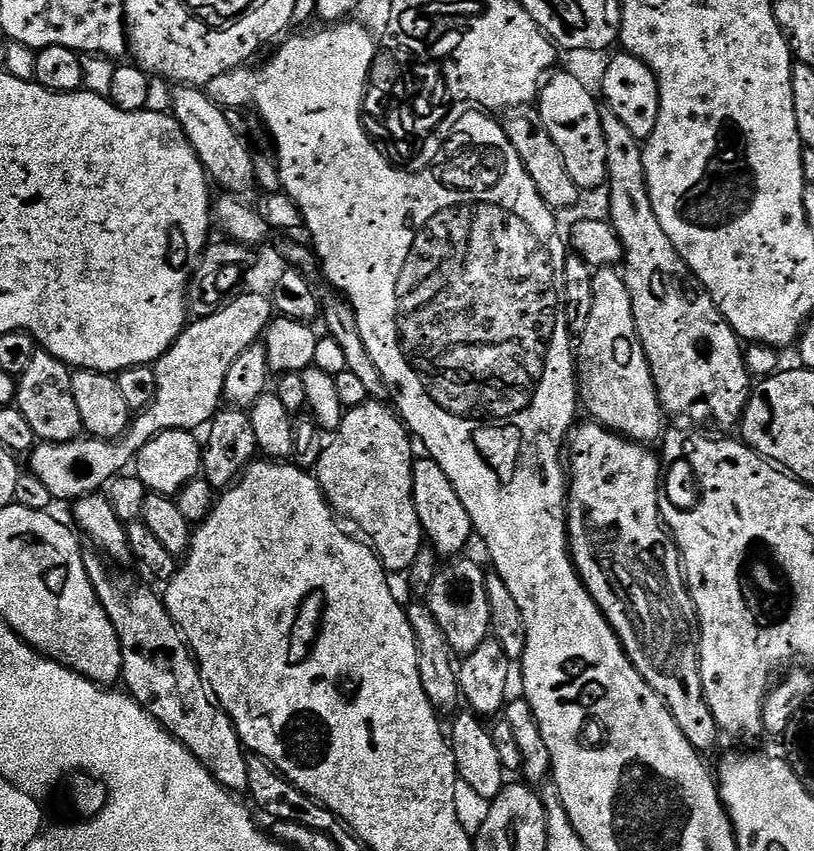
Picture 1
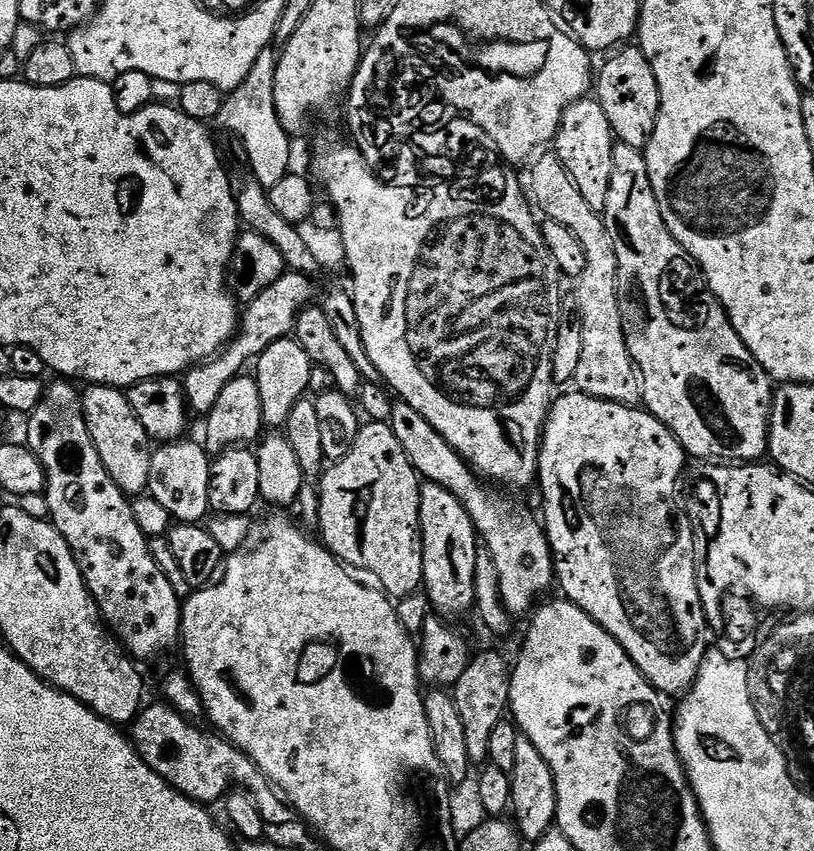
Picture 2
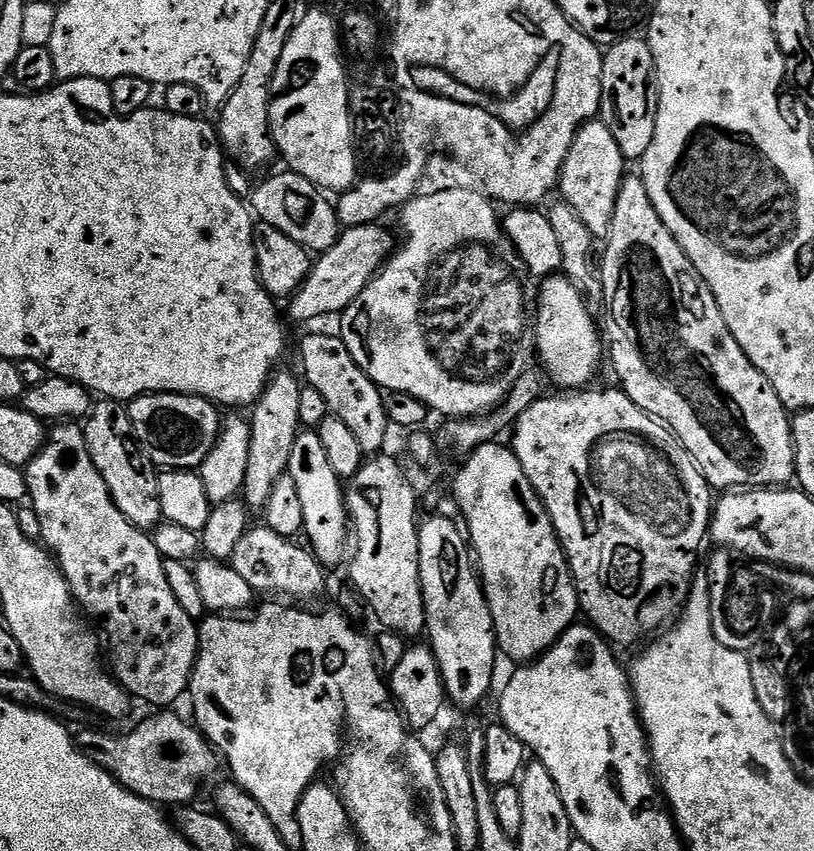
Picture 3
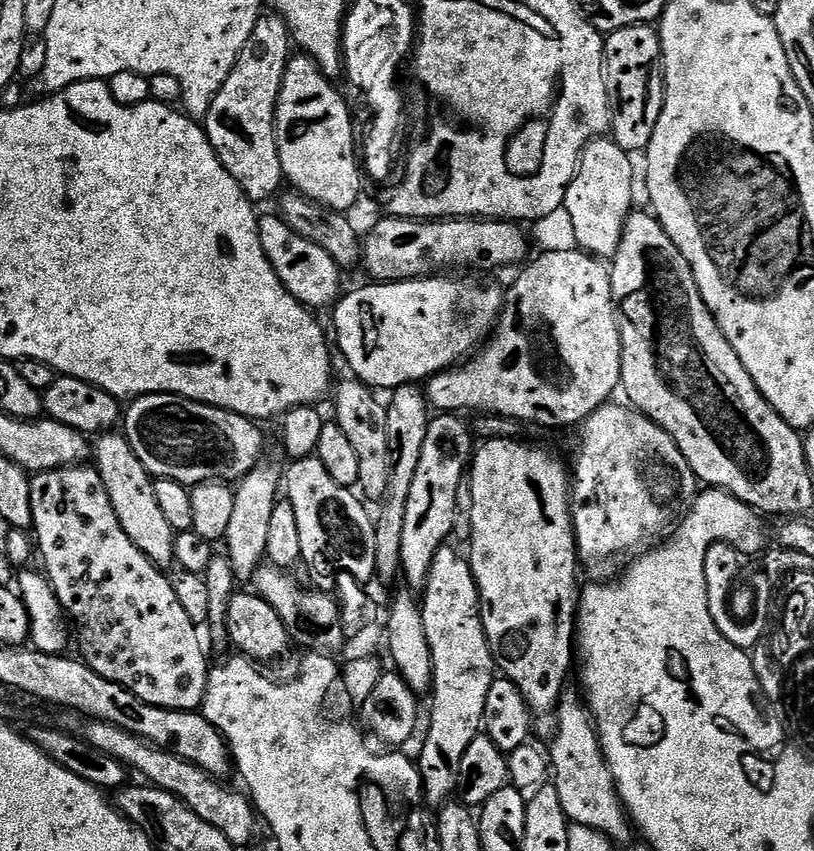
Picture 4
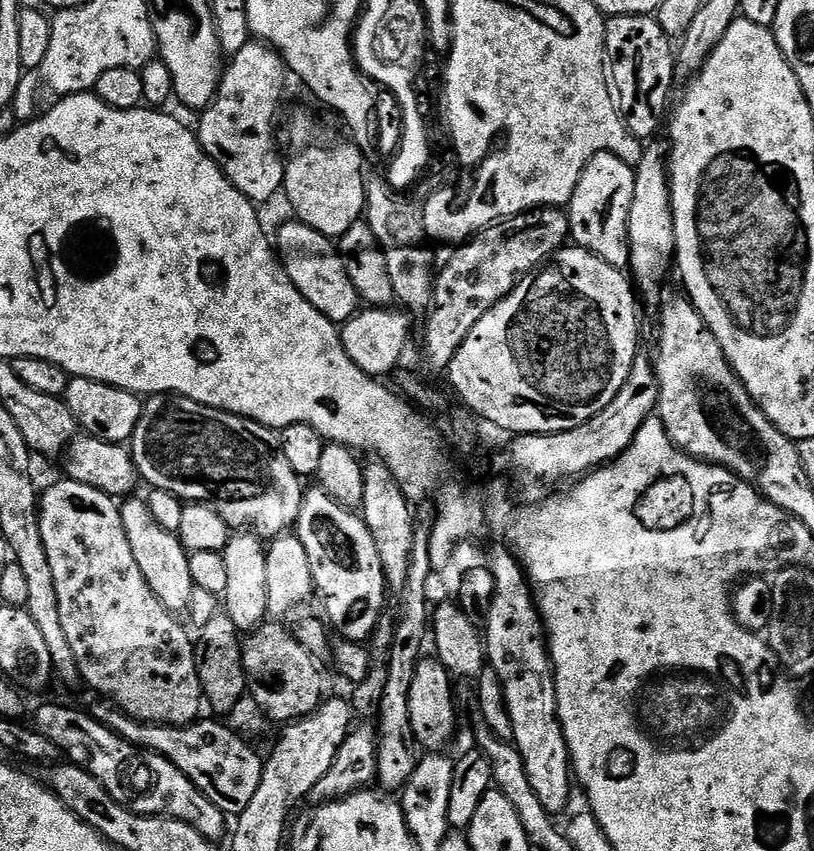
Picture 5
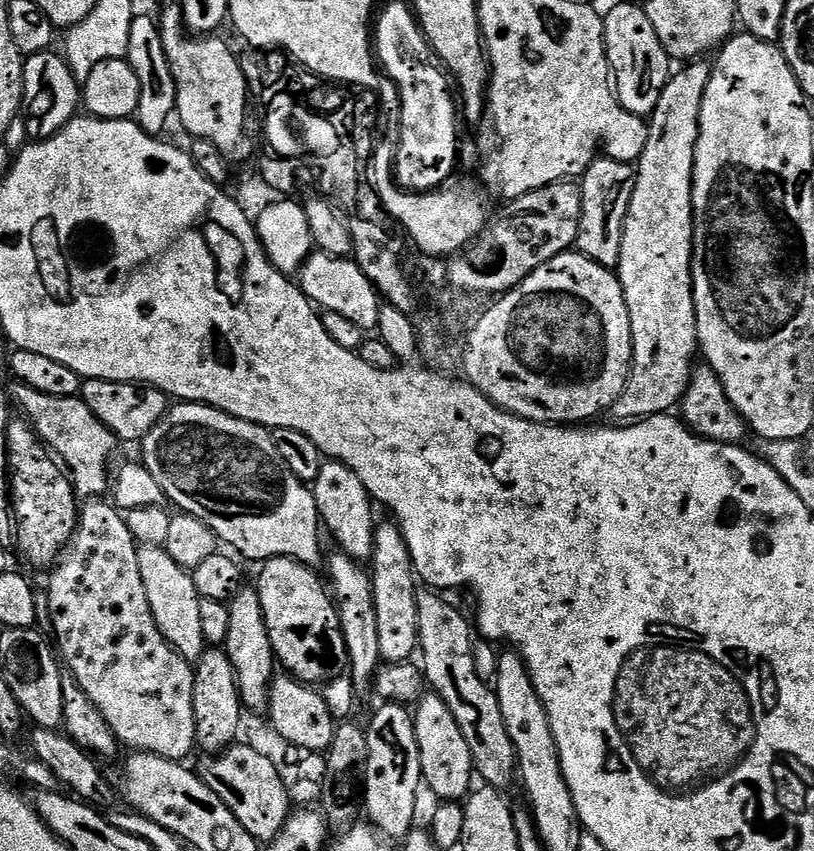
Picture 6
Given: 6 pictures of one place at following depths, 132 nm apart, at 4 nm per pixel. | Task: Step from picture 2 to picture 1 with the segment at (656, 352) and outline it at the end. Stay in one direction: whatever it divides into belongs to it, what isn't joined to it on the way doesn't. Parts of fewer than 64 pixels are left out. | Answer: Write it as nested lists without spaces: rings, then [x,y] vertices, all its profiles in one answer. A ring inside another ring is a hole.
[[[604,106],[600,109],[602,134],[606,138],[606,166],[608,179],[608,212],[610,223],[624,247],[622,275],[630,290],[632,313],[652,377],[656,383],[656,392],[667,415],[685,416],[704,428],[717,428],[717,433],[728,434],[740,423],[748,397],[754,387],[753,377],[748,370],[745,349],[736,331],[728,325],[728,320],[720,313],[720,307],[712,300],[710,294],[700,284],[698,277],[692,273],[690,266],[679,256],[651,205],[648,193],[648,180],[645,176],[642,142],[630,134],[614,110]]]

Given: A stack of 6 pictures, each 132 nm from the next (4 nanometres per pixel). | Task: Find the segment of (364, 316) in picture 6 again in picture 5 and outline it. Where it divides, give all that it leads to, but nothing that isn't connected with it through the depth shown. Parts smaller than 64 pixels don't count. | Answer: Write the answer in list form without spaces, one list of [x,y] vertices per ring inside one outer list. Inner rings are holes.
[[[289,222],[281,226],[274,236],[274,248],[283,254],[284,273],[294,282],[294,286],[302,294],[314,310],[318,310],[326,319],[340,326],[357,315],[362,301],[354,290],[354,282],[350,282],[350,274],[345,257],[338,251],[337,245],[318,230],[299,222]]]

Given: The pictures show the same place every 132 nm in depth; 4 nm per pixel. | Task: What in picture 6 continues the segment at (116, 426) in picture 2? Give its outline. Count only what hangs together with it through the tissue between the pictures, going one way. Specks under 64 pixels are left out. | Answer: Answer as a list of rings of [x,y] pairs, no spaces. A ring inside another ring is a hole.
[[[158,546],[138,547],[138,570],[142,570],[142,586],[146,586],[146,598],[150,602],[150,614],[154,614],[154,622],[166,638],[166,642],[183,660],[195,662],[202,658],[204,635],[202,634],[202,617],[200,613],[201,596],[194,586],[192,572],[178,566],[174,558],[165,548]]]

